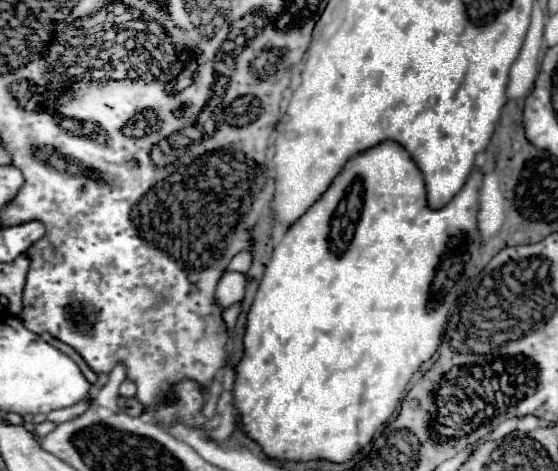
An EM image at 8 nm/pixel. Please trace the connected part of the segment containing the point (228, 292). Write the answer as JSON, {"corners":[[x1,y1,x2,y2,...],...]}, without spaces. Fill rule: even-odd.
{"corners":[[227,271,219,285,217,285,217,293,215,293,215,299,221,307,229,307,233,305,235,301,241,301,245,297,245,283,247,283,247,277,245,273,233,273,233,271]]}

